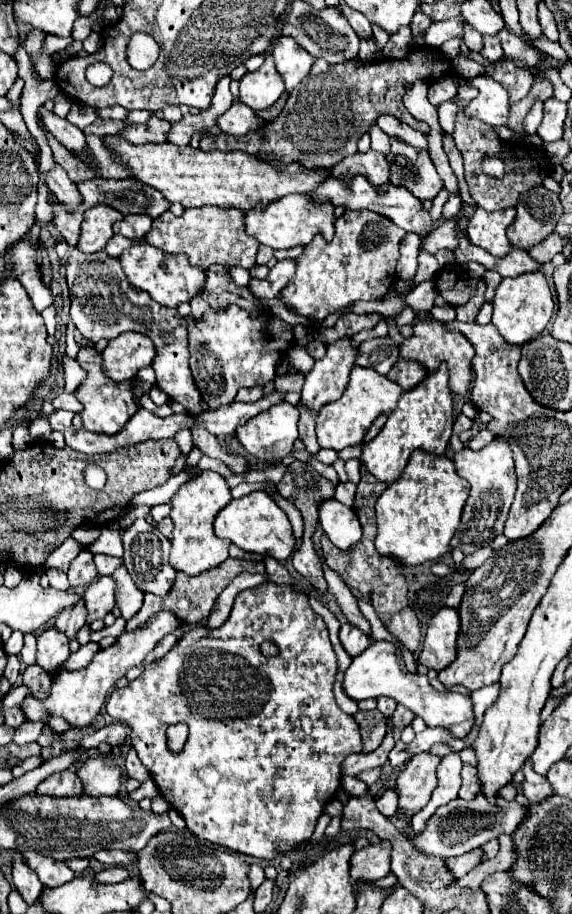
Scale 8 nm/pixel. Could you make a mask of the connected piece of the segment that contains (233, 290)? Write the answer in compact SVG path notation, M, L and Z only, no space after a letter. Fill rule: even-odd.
M212 265L210 269L206 269L206 273L208 273L208 285L204 287L204 293L200 297L194 297L194 301L190 301L192 319L204 317L208 309L224 311L230 305L238 305L240 309L246 309L250 317L258 317L262 313L262 305L250 293L250 289L238 287L222 265Z

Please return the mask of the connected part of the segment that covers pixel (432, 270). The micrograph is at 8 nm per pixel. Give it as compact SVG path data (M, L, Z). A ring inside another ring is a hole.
M420 251L420 257L418 257L418 271L416 271L416 275L414 275L414 283L412 283L412 287L408 287L408 289L404 291L404 295L410 293L414 287L418 287L422 281L428 281L428 279L432 281L434 275L436 275L436 271L440 271L438 261L436 261L430 253Z

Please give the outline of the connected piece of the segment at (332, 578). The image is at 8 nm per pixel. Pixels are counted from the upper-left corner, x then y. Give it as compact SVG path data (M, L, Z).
M324 565L324 577L326 577L326 583L328 583L328 587L330 587L330 593L338 599L338 603L340 603L344 615L348 617L348 621L350 621L352 625L356 625L358 629L362 629L368 637L372 637L370 623L368 623L366 617L360 613L360 609L358 609L358 605L356 605L356 597L354 597L352 591L344 585L344 581L340 579L340 575L338 575L338 573L332 573L332 569L328 569L328 567Z

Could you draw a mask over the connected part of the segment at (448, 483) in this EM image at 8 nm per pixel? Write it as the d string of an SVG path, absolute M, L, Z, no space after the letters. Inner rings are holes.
M424 451L412 453L400 479L388 485L376 501L376 551L402 565L420 565L446 555L450 551L450 539L460 525L468 491L468 481L454 471L450 459L432 457Z

